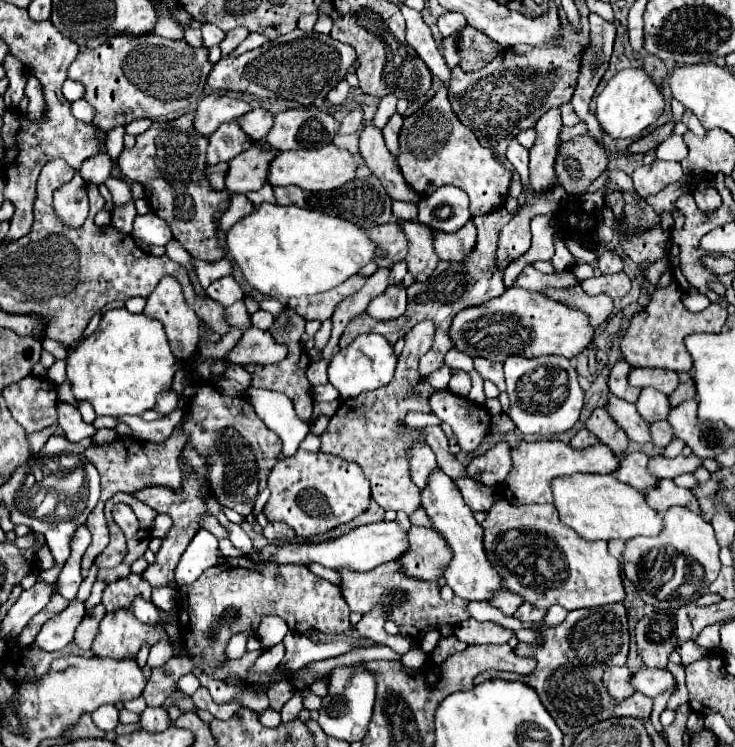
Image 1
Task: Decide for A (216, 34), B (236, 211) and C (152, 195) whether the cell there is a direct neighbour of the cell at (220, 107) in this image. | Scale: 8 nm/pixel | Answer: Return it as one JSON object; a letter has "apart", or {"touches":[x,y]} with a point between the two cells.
{"A":"apart","B":"apart","C":{"touches":[195,129]}}

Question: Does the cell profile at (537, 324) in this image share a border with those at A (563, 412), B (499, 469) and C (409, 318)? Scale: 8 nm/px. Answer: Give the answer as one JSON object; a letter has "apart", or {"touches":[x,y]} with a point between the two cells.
{"A":{"touches":[538,356]},"B":"apart","C":{"touches":[463,309]}}

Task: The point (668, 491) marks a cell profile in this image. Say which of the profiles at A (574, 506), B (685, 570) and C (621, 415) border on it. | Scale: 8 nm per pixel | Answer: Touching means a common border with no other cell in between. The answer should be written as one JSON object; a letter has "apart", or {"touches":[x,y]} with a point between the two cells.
{"A":{"touches":[648,504]},"B":{"touches":[681,506]},"C":"apart"}

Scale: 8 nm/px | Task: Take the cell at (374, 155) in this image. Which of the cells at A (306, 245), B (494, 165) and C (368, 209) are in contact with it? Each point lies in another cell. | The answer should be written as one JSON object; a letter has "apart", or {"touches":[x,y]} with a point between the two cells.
{"A":"apart","B":{"touches":[404,179]},"C":{"touches":[382,185]}}

